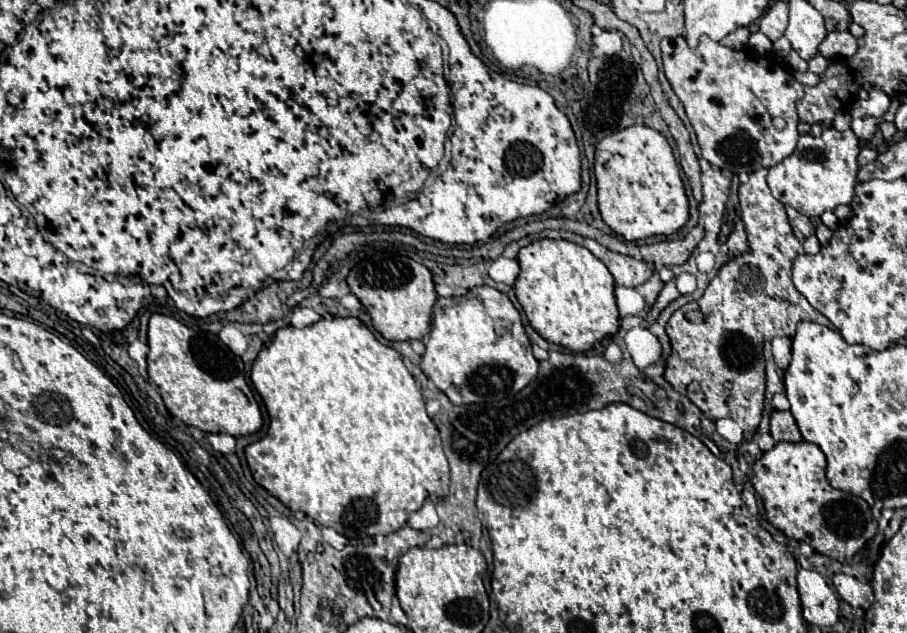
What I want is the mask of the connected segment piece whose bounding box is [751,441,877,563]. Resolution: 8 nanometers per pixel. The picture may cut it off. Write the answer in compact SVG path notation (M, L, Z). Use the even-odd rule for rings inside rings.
M783 441L783 443L777 443L773 449L765 451L763 457L755 461L751 483L757 491L757 495L763 499L767 521L775 529L783 531L791 539L805 541L821 555L837 559L839 563L847 563L877 533L877 523L873 521L869 505L861 497L833 489L829 485L829 481L825 477L825 465L827 465L825 455L815 443L807 443L807 441L787 443L787 441Z

